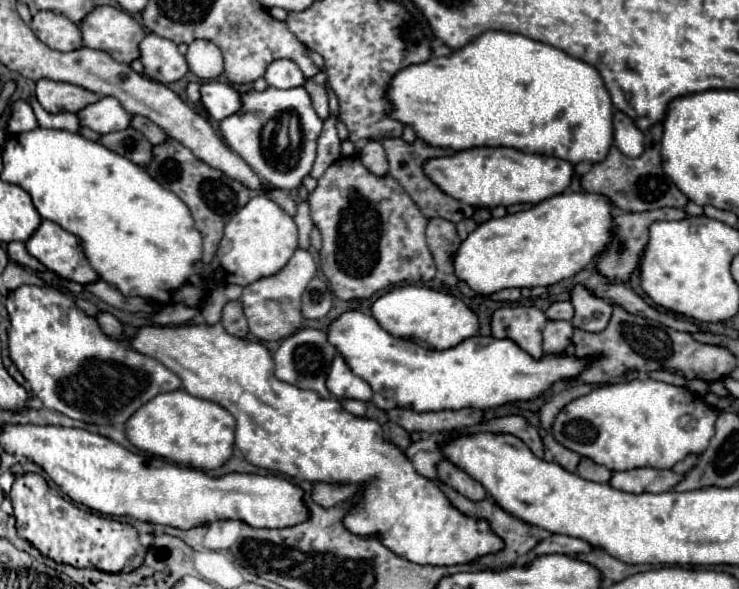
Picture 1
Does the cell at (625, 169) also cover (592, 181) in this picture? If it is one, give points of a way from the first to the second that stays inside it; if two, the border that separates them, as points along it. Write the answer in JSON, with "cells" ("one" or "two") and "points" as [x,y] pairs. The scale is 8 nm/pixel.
{"cells":"one","points":[[609,184]]}

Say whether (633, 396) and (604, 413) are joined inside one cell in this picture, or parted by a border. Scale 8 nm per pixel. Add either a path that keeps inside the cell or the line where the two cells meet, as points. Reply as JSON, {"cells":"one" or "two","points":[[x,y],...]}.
{"cells":"one","points":[[616,405]]}

